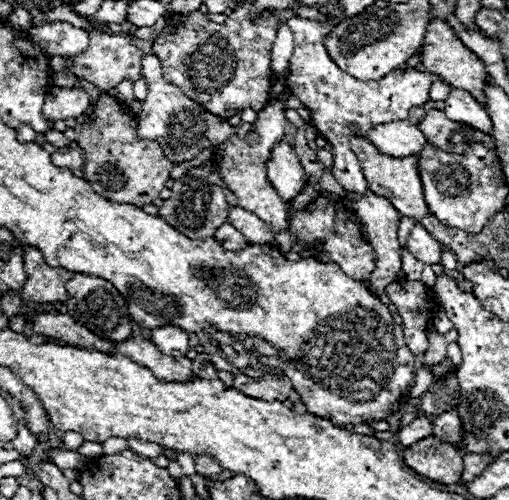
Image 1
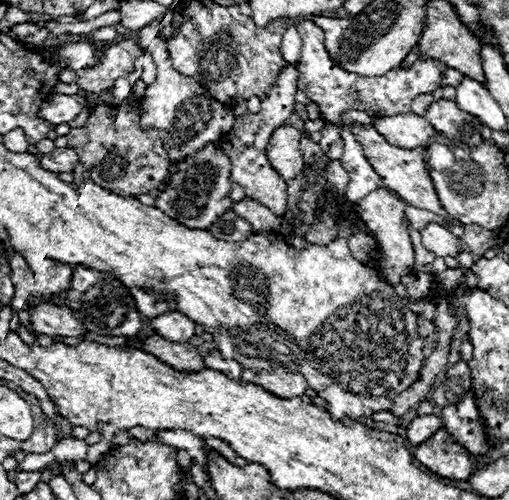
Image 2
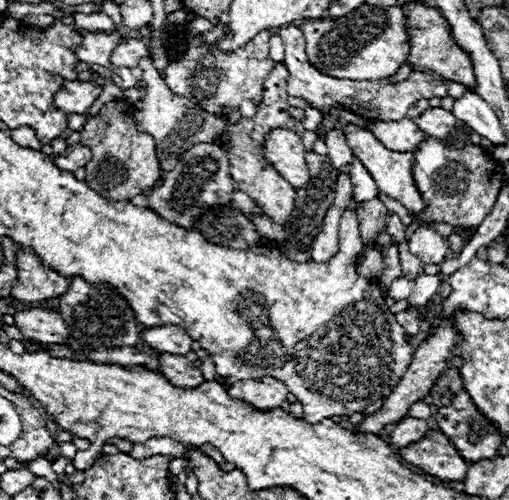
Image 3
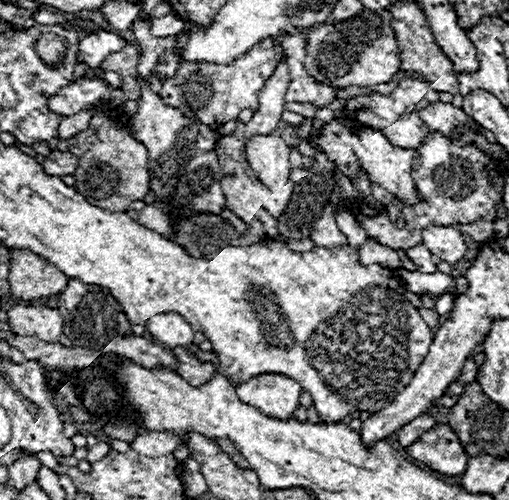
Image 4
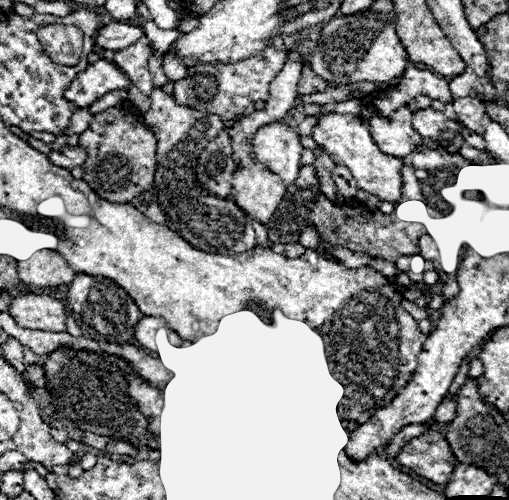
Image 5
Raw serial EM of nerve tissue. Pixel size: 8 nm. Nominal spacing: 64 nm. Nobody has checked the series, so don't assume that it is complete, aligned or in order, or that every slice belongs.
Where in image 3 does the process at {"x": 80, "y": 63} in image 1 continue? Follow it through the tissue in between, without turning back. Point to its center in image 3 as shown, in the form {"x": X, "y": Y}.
{"x": 130, "y": 54}

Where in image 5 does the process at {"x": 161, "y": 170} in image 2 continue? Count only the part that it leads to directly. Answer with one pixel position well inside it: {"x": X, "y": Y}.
{"x": 121, "y": 161}

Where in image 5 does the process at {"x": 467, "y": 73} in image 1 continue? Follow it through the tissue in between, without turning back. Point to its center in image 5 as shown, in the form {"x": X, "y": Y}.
{"x": 426, "y": 43}

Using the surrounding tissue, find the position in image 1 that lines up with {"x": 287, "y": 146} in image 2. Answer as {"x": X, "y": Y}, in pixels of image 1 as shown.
{"x": 284, "y": 159}

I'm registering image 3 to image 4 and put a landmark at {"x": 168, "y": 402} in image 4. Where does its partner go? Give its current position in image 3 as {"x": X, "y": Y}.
{"x": 160, "y": 408}

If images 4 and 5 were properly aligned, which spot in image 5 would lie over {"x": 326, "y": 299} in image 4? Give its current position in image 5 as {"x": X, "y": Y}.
{"x": 317, "y": 306}

